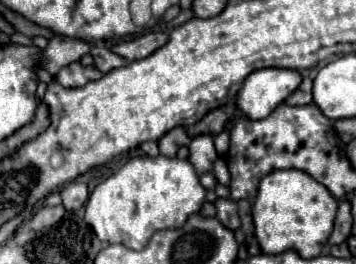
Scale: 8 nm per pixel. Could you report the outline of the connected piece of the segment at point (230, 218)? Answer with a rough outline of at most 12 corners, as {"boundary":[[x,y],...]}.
{"boundary":[[218,198],[214,202],[224,226],[240,228],[234,200]]}

